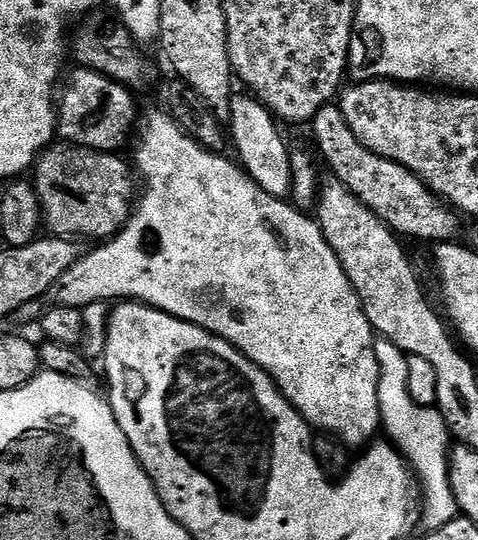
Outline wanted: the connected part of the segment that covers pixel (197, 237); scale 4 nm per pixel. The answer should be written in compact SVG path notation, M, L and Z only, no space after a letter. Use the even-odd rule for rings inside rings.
M158 109L144 123L145 120L139 127L141 140L137 143L135 171L140 182L142 184L145 182L145 192L143 190L140 192L135 203L135 210L129 216L129 222L117 235L94 246L97 248L90 255L89 252L82 254L81 260L75 265L71 265L71 269L67 269L67 273L63 273L63 277L59 277L59 281L55 281L55 285L51 285L47 296L48 302L55 307L83 309L92 303L108 304L109 299L113 299L112 301L144 303L145 306L153 307L157 311L165 311L168 315L174 315L177 319L193 323L197 327L203 328L204 331L211 332L212 335L226 339L236 351L240 351L256 367L262 367L273 378L286 401L304 417L310 428L321 433L332 433L350 449L364 448L370 441L376 440L377 431L379 433L382 430L382 423L379 397L377 396L380 369L373 352L375 332L372 325L369 324L369 318L365 315L361 298L355 293L339 257L333 252L331 245L327 245L321 228L316 225L305 227L305 219L300 215L301 211L296 206L288 207L288 202L270 199L269 194L260 191L232 158L230 158L231 160L224 159L226 157L224 154L200 147L164 110Z

